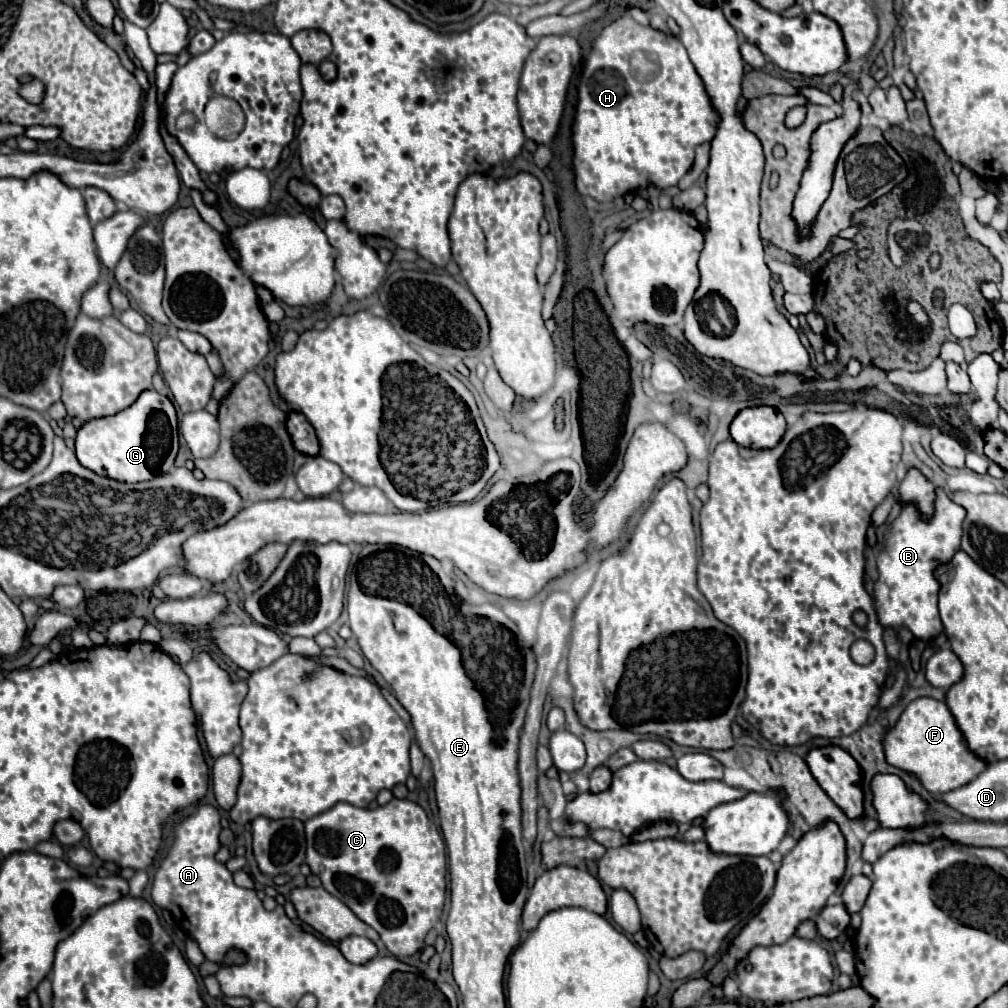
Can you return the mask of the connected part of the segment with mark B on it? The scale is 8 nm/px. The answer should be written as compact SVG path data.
M936 488L934 514L930 520L922 520L914 504L904 504L898 518L888 524L884 548L876 556L878 580L874 584L874 610L882 628L900 630L906 626L918 640L936 638L944 630L938 614L940 582L934 572L938 566L948 564L960 550L964 518L966 510L952 502L946 490Z

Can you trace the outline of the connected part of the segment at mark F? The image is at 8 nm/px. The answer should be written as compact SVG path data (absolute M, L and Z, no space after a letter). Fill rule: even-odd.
M916 698L906 706L900 720L884 738L884 752L888 764L914 772L926 790L932 794L944 794L962 784L968 784L978 776L988 764L984 758L976 756L964 740L962 730L958 728L948 704L934 698Z

